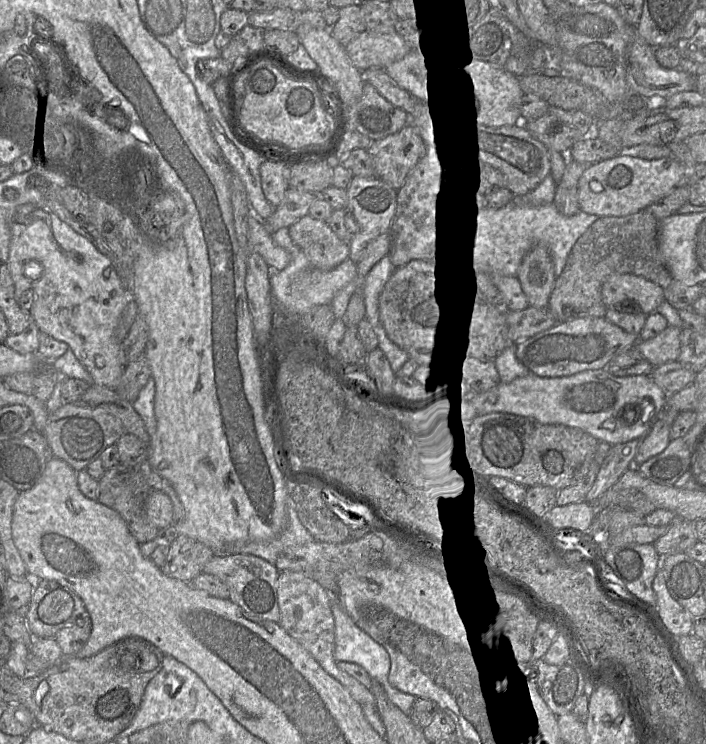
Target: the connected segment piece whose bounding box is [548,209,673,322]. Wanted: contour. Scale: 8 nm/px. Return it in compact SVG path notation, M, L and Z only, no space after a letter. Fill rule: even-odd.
M647 209L626 216L598 217L576 240L566 260L562 273L556 277L548 309L558 322L584 317L604 317L607 307L601 296L602 285L612 274L634 274L652 281L664 289L673 279L666 267L659 248L660 221Z

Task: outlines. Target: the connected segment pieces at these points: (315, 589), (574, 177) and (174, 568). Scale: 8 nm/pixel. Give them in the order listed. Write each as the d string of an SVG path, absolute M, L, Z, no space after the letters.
M281 571L277 580L277 601L280 610L279 624L298 641L334 677L360 705L376 706L371 690L341 670L334 658L334 618L331 609L331 594L320 583L301 572Z
M574 160L567 162L563 177L556 185L553 204L565 216L580 211L578 203L578 181L584 170L591 164L583 164Z
M178 535L168 547L161 571L168 577L190 582L198 576L214 551L203 543L185 535Z

